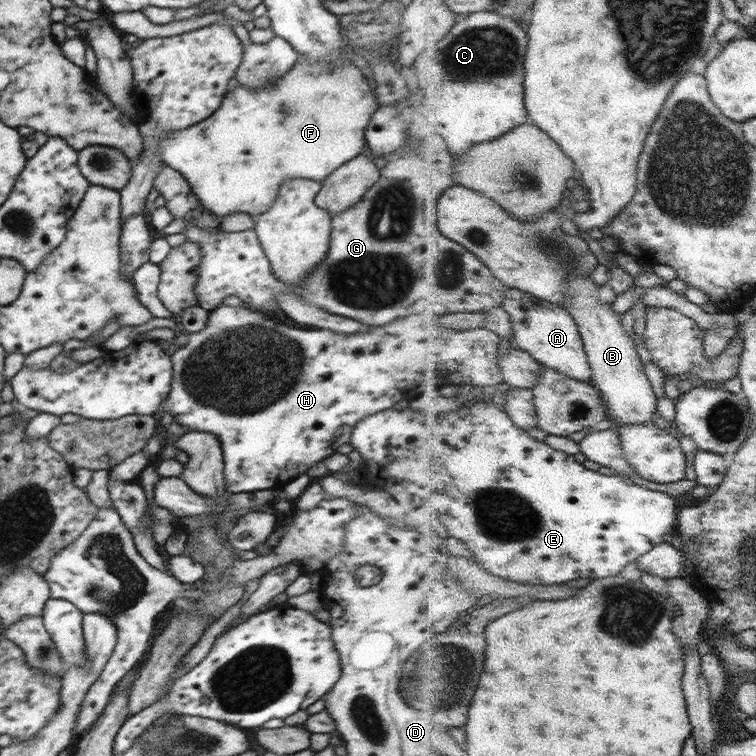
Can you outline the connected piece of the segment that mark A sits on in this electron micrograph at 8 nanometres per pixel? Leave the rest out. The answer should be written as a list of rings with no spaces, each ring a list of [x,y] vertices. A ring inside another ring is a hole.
[[[511,287],[506,294],[504,307],[513,318],[514,334],[520,349],[533,354],[546,367],[560,370],[584,382],[593,381],[593,368],[583,334],[579,322],[569,309],[535,294]]]

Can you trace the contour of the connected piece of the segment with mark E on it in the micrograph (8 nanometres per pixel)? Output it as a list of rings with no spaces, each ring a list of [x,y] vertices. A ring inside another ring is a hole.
[[[490,397],[468,402],[456,408],[456,412],[442,416],[418,412],[426,410],[426,406],[418,408],[418,404],[406,404],[399,410],[383,410],[356,423],[349,442],[362,456],[360,485],[374,486],[375,490],[388,494],[384,506],[386,516],[382,518],[408,530],[410,520],[416,518],[414,514],[408,514],[408,504],[414,504],[412,490],[428,494],[428,506],[422,508],[438,508],[452,536],[464,540],[462,548],[470,546],[472,556],[492,574],[538,587],[592,576],[618,576],[630,562],[638,561],[662,544],[666,534],[677,532],[681,508],[676,497],[638,486],[620,474],[606,475],[586,468],[575,455],[551,447],[546,440],[536,440],[515,424],[506,406],[496,404]]]

